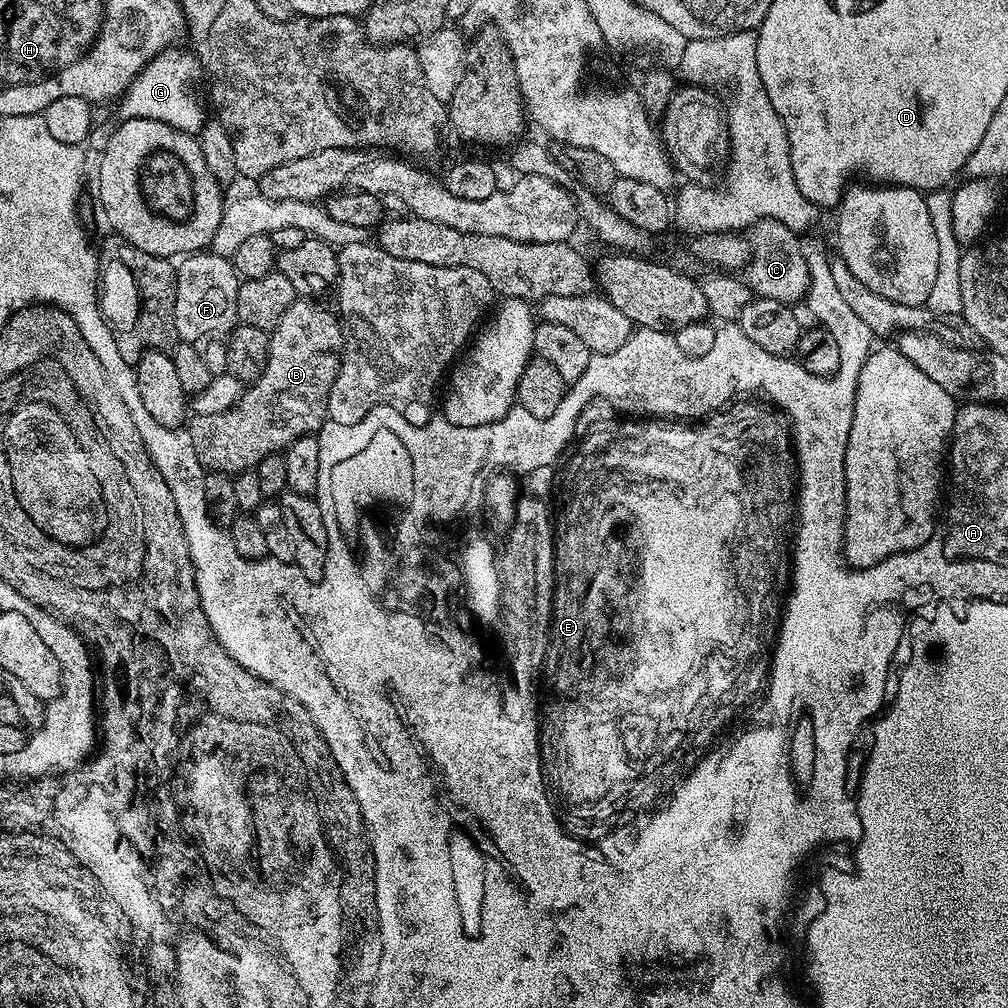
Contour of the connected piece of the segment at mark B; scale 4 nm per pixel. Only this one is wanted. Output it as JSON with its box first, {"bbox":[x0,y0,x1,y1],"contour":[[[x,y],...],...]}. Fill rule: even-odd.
{"bbox":[186,299,344,474],"contour":[[[296,299],[269,335],[268,361],[262,374],[245,387],[238,403],[225,412],[193,415],[187,421],[186,427],[194,442],[194,450],[205,469],[229,474],[255,469],[264,458],[283,453],[298,438],[316,434],[328,419],[328,395],[340,369],[343,346],[344,330],[337,313],[333,309],[331,312],[323,308],[315,299]]]}

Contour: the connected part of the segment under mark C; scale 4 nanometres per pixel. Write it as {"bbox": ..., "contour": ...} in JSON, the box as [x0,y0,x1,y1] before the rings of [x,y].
{"bbox":[742,218,808,306],"contour":[[[761,218],[751,225],[750,245],[752,258],[742,269],[743,279],[757,297],[765,296],[768,302],[791,306],[803,301],[808,294],[808,257],[800,249],[795,231],[782,226],[775,218]]]}

